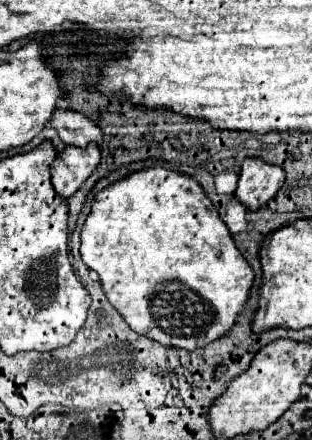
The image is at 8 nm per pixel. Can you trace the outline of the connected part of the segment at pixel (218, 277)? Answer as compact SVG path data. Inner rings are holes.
M163 167L131 173L97 193L81 233L81 257L99 273L103 293L133 331L165 347L197 351L233 329L245 311L253 269L237 251L233 237L223 229L217 231L217 215L219 211L193 177ZM167 283L181 283L183 289L165 289Z

